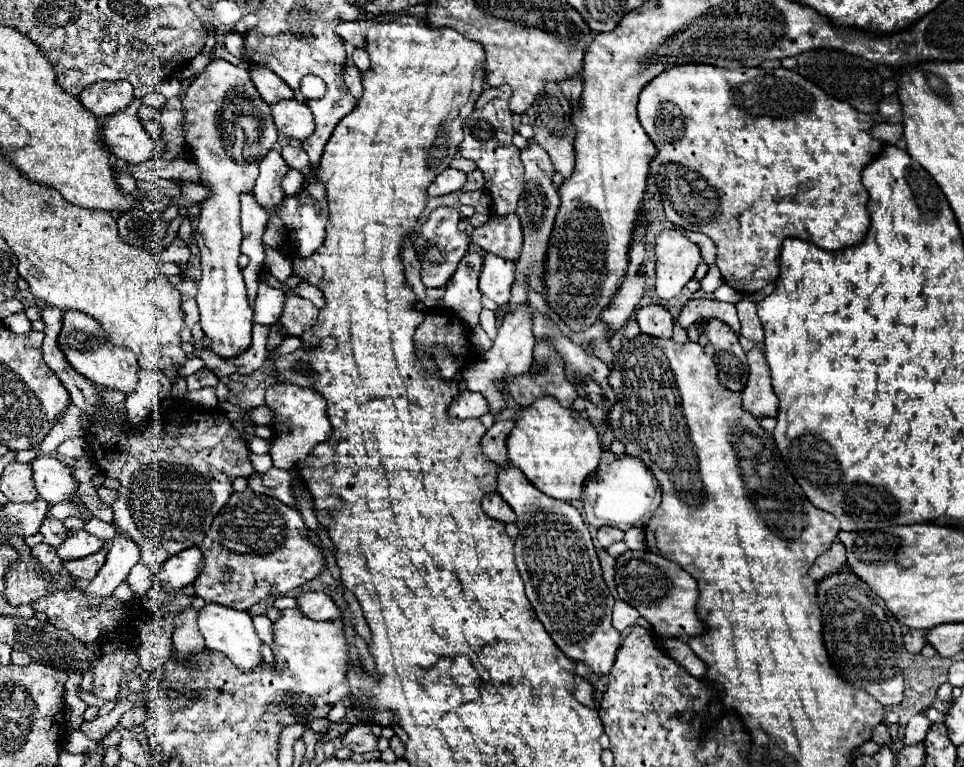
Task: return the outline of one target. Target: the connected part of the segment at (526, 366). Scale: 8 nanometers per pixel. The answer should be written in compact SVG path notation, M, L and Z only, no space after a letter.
M528 304L518 306L516 312L508 314L500 328L498 328L498 336L494 338L494 346L488 352L478 354L474 360L466 362L464 370L462 370L462 378L466 380L468 390L480 392L490 406L490 414L498 414L500 410L506 408L506 396L504 396L504 388L496 386L498 382L506 382L506 378L518 376L518 374L526 374L532 366L532 350L534 350L534 334L532 334L532 316L528 314Z

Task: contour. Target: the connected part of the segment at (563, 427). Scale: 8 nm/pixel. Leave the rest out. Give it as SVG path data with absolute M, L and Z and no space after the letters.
M540 398L540 402L524 408L522 416L516 418L516 428L508 436L510 464L520 468L540 492L562 502L580 500L582 488L594 476L602 452L602 438L592 422L572 408L562 408L552 398Z

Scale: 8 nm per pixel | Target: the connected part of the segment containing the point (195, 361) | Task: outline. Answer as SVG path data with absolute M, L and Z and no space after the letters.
M189 358L182 366L180 377L186 378L204 367L204 362L199 358Z

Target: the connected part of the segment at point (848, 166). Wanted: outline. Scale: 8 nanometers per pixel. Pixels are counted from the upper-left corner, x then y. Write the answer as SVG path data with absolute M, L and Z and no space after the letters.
M684 64L684 66L670 66L670 68L664 70L662 74L658 74L642 90L640 102L638 102L640 124L642 124L644 132L650 136L650 140L654 142L654 146L658 148L658 156L652 162L650 170L660 188L666 218L678 228L696 230L714 240L716 250L718 250L716 266L720 268L722 278L730 288L734 288L740 294L754 294L754 292L760 292L766 284L774 282L778 278L780 250L782 250L782 242L786 238L808 240L824 250L840 250L846 246L860 244L864 240L864 236L870 228L870 214L866 212L866 188L862 186L862 170L876 158L876 154L882 152L882 140L878 140L870 134L872 126L878 124L876 116L868 116L868 114L854 110L848 102L828 96L824 90L820 90L818 86L814 86L812 82L802 78L800 74L786 70L786 68L726 70L726 68L716 68L716 66L708 66L708 64Z

